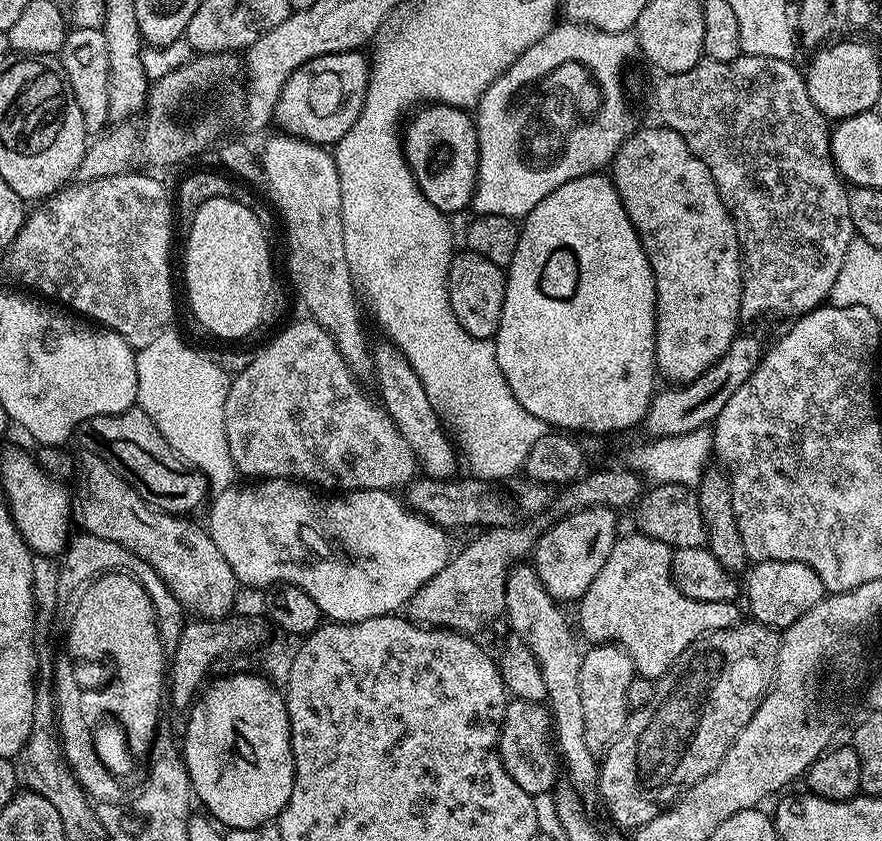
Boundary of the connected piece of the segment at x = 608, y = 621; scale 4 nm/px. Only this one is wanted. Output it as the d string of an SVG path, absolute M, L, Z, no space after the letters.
M643 534L621 535L598 578L578 601L580 628L588 642L615 642L630 654L641 676L659 678L705 632L732 628L741 619L732 602L698 602L681 592L673 575L673 549Z

